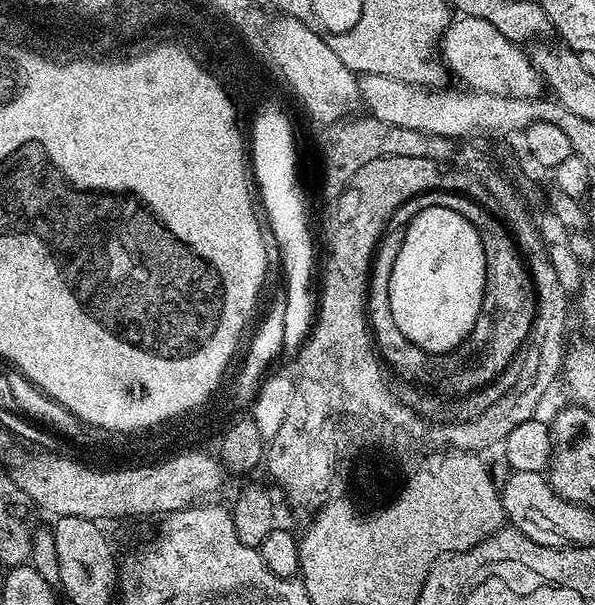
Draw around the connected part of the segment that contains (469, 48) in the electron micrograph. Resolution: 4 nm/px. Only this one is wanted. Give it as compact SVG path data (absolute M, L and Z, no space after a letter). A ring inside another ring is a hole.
M459 16L452 19L443 32L441 59L452 73L464 80L468 89L488 92L491 95L512 96L519 99L536 99L544 91L543 77L535 69L530 55L514 44L497 26L489 26L485 18Z

